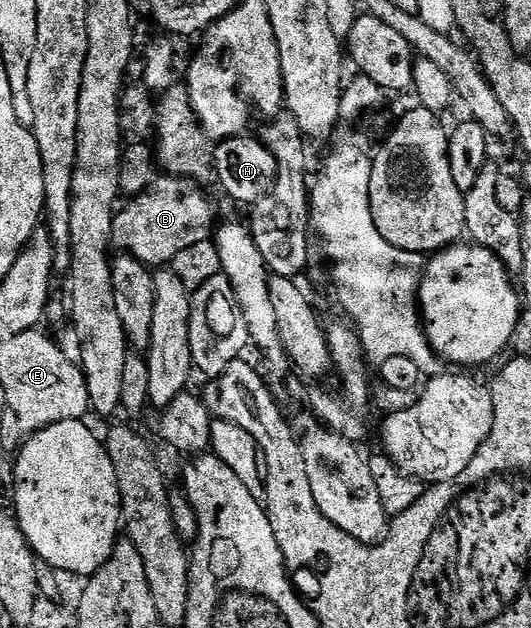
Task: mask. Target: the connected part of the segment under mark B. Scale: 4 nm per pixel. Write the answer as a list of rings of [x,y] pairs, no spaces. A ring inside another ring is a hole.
[[[173,175],[155,176],[153,183],[141,193],[139,197],[131,197],[125,202],[127,205],[114,214],[113,248],[118,248],[123,254],[135,257],[147,267],[166,267],[173,262],[184,247],[192,247],[192,243],[204,243],[211,240],[212,230],[215,228],[214,205],[202,194],[202,189],[190,179],[183,179]]]

